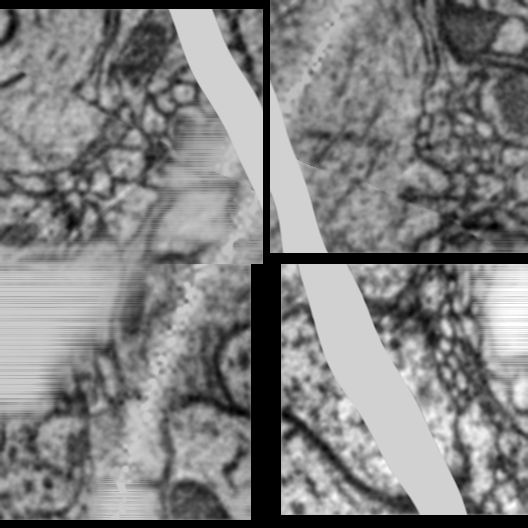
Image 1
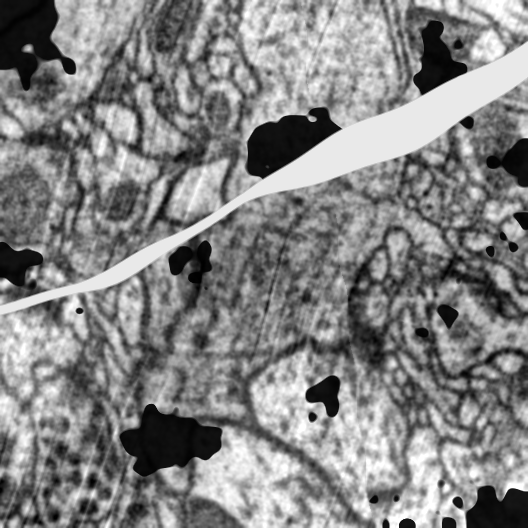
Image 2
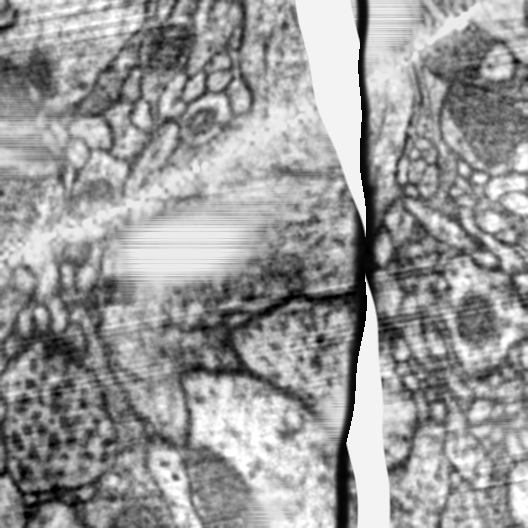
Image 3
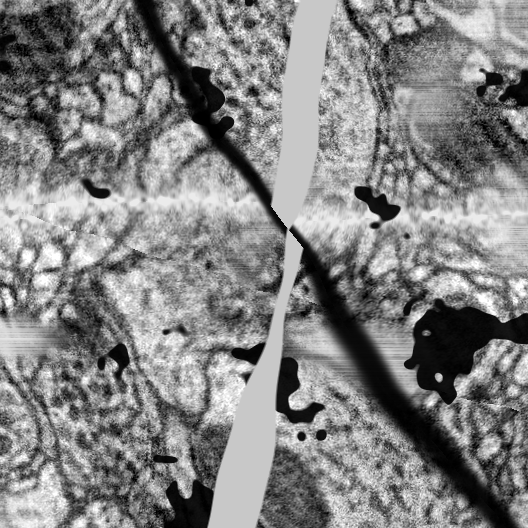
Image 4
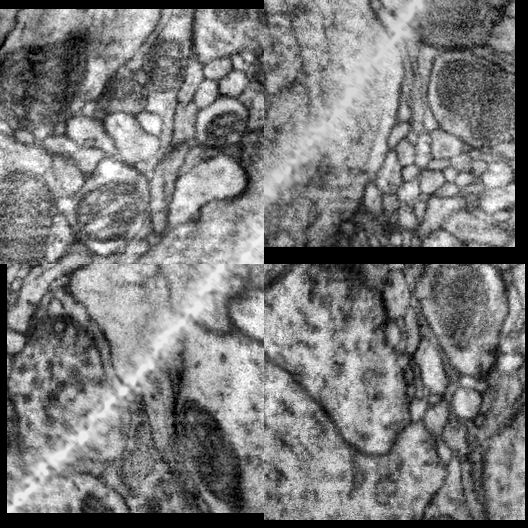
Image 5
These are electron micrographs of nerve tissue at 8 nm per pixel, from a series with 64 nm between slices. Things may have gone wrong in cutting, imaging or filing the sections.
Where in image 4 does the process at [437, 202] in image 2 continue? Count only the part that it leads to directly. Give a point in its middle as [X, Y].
[403, 196]

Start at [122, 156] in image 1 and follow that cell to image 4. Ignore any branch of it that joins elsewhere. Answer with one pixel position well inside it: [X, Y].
[76, 97]

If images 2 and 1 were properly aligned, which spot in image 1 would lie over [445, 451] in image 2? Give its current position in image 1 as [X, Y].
[499, 435]

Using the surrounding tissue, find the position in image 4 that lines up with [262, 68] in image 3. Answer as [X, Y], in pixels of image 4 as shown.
[205, 59]

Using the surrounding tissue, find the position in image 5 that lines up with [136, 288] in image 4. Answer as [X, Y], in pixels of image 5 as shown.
[116, 288]

